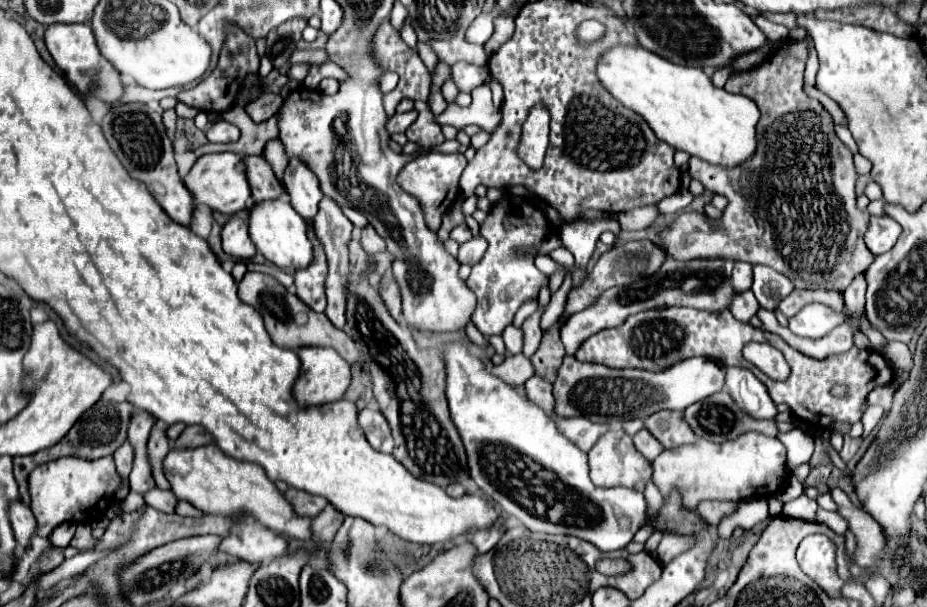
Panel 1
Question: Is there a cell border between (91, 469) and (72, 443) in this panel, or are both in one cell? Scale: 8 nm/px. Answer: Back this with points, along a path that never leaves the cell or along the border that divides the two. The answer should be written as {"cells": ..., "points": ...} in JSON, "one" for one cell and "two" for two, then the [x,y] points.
{"cells":"two","points":[[29,505],[28,477],[41,464],[51,463],[62,457],[69,456],[76,456],[85,460],[96,460],[103,456],[114,455]]}

